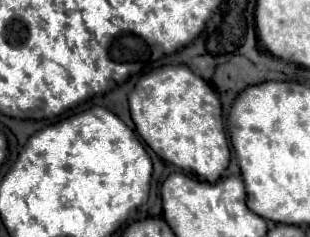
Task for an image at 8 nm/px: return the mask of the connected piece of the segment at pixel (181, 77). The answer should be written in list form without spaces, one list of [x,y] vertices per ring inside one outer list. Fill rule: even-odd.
[[[165,65],[139,77],[135,89],[129,95],[129,109],[131,109],[131,119],[135,123],[137,133],[163,161],[191,175],[197,175],[199,181],[207,181],[207,183],[215,183],[221,177],[221,173],[227,169],[231,151],[223,131],[223,111],[221,111],[219,97],[187,65]]]

